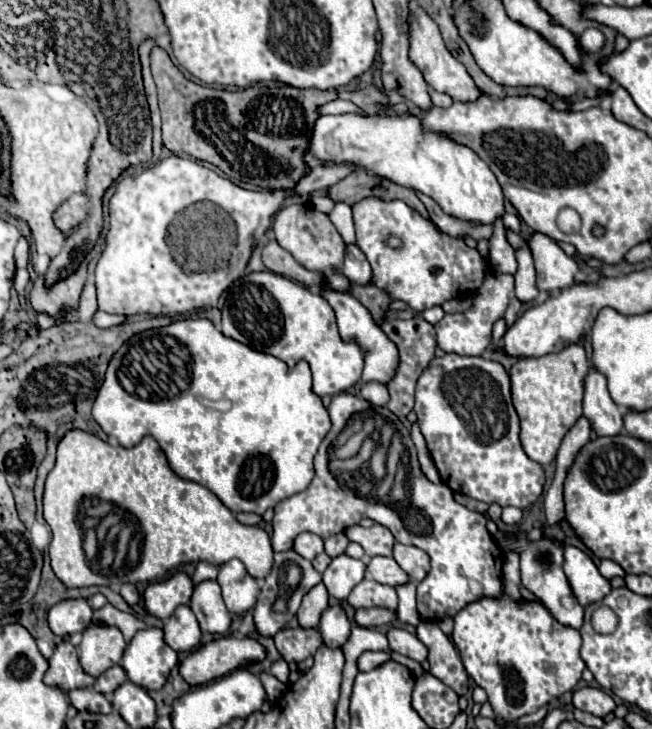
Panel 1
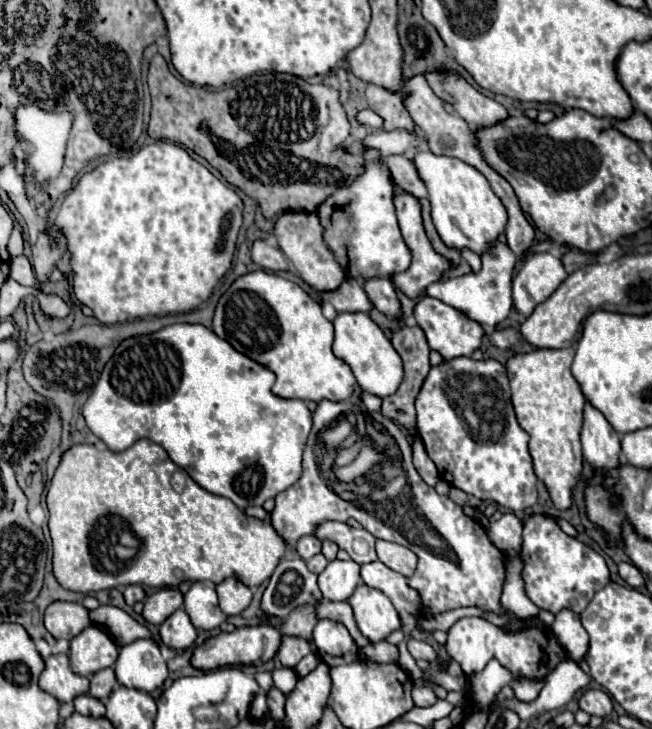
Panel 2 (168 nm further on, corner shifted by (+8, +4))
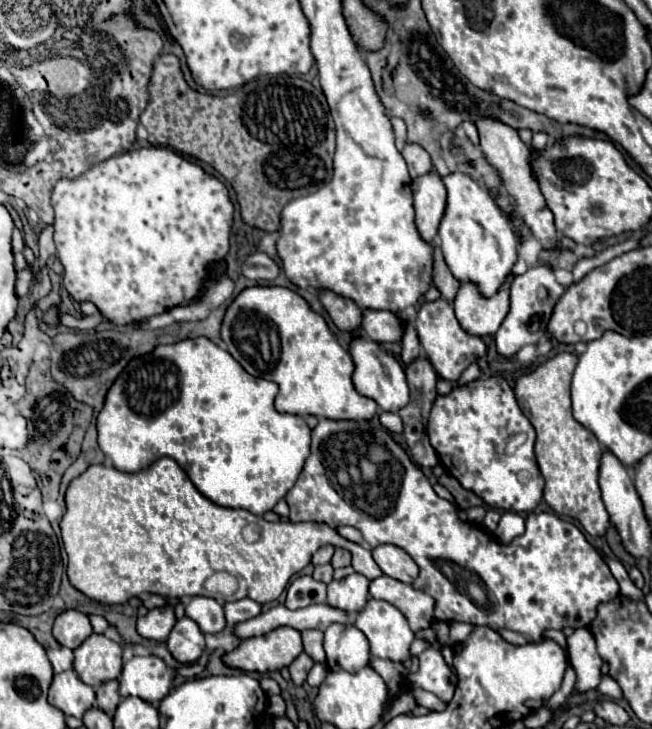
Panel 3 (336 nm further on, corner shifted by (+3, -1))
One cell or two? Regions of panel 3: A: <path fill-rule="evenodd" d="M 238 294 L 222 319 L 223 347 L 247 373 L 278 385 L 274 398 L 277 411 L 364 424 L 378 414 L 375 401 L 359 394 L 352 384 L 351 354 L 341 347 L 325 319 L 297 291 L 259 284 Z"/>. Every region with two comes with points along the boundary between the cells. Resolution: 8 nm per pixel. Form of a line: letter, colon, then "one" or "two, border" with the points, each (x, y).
A: one

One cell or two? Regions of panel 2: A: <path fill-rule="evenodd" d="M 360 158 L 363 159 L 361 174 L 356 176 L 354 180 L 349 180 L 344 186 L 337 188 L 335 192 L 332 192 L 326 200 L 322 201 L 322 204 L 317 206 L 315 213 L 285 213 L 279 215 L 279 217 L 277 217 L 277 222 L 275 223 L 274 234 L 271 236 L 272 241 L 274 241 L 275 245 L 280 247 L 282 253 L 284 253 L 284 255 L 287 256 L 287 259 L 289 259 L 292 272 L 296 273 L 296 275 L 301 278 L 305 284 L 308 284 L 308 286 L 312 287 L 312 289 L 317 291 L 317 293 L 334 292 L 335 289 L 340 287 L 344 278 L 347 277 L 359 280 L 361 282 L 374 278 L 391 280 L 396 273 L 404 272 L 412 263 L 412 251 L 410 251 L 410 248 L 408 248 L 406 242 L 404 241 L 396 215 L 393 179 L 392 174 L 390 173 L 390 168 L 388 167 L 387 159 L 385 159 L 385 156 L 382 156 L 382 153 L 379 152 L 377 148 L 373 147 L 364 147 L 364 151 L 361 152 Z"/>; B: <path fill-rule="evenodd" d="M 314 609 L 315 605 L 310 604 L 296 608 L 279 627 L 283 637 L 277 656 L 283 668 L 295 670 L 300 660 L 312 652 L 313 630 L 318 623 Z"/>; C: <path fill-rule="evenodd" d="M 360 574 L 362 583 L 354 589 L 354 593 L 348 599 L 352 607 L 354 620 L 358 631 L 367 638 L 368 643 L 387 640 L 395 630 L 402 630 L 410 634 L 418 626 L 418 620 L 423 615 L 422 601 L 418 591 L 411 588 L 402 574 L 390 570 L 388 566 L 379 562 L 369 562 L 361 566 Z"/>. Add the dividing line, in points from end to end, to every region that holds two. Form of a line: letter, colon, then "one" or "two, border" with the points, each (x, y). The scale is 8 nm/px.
A: two, border (316, 213), (321, 227), (323, 243), (347, 276)
B: two, border (283, 635), (303, 637), (312, 643)
C: two, border (362, 583), (378, 589), (388, 598), (398, 614), (401, 625)

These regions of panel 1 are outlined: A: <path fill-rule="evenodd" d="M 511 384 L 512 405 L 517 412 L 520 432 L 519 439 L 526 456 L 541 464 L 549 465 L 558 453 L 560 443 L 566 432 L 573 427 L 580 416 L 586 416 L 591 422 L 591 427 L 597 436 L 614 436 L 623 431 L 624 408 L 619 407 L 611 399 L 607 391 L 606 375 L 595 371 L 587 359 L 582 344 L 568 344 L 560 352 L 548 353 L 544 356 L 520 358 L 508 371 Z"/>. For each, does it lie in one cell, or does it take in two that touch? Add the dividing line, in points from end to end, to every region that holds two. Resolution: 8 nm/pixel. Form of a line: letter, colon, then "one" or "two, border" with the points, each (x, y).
A: two, border (590, 364), (582, 381), (583, 415)

